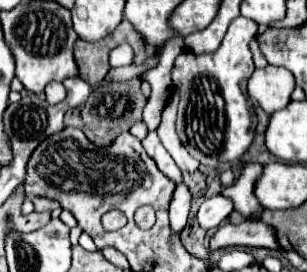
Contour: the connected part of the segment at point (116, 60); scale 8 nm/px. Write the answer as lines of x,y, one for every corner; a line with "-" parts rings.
122,44
118,48
112,50
110,54
110,66
116,68
116,66
130,66
134,62
134,50
128,46
128,44

